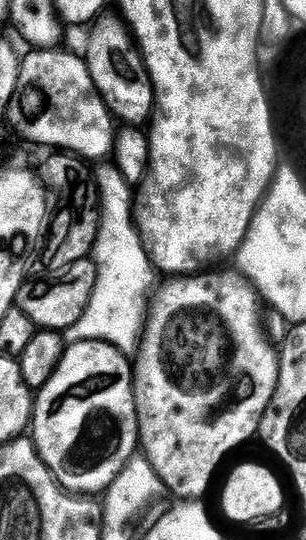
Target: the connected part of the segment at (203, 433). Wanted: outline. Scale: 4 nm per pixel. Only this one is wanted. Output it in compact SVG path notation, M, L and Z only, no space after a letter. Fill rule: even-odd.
M206 270L201 274L187 274L184 276L174 276L173 278L167 279L170 280L166 285L163 286L162 289L159 290L158 293L155 291L153 293L152 299L148 304L148 315L145 318L145 327L144 334L140 340L140 350L143 350L142 353L139 351L137 353L138 361L135 359L133 361L132 367L134 370L134 401L136 402L136 410L138 411L138 438L140 441L140 452L144 459L147 460L148 463L152 466L152 470L156 473L159 478L164 482L164 486L170 489L173 495L184 499L184 500L197 500L201 501L203 499L202 495L205 494L206 491L210 488L210 483L214 480L214 475L218 472L218 467L222 464L222 459L225 458L226 455L229 454L233 448L238 448L241 444L246 444L250 439L257 437L259 435L261 426L262 426L262 416L268 410L268 406L272 402L272 394L276 394L276 386L278 385L278 353L279 349L277 347L274 348L270 345L270 340L266 337L266 332L262 329L262 308L263 305L260 303L260 297L258 295L257 288L254 287L253 284L250 283L249 280L246 279L245 276L242 275L241 272L237 270L231 270L231 272L210 272L214 270ZM156 336L156 350L154 352L154 360L152 360L152 356L150 354L152 350L152 340L151 338Z

